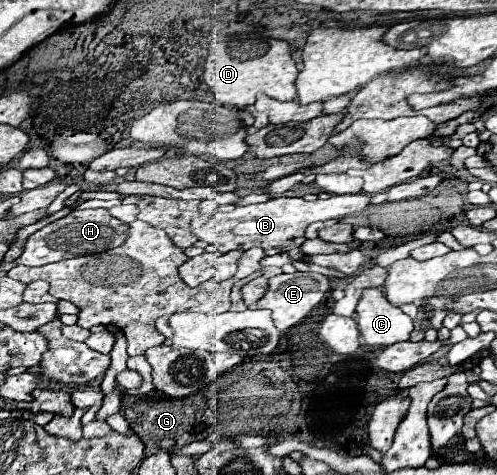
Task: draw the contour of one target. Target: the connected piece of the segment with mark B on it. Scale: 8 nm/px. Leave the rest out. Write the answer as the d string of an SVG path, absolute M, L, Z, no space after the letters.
M356 193L356 195L332 195L328 199L316 199L316 201L304 201L302 197L278 197L272 201L266 201L262 205L247 205L235 207L232 211L216 213L208 223L204 223L192 231L200 241L206 241L222 254L230 249L252 249L262 247L266 255L286 253L290 249L296 249L304 243L304 231L308 225L316 221L328 221L328 219L342 219L346 215L358 213L368 205L368 195Z

